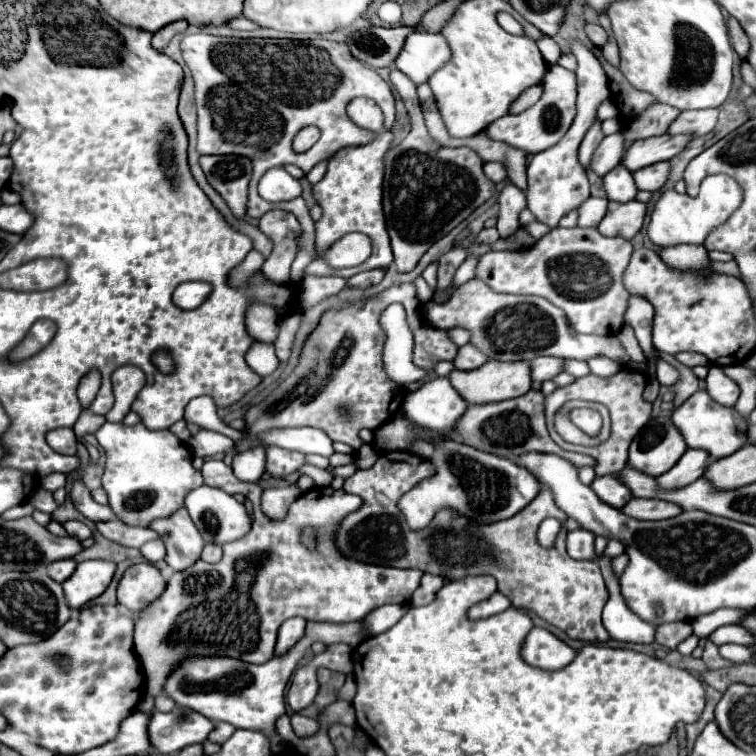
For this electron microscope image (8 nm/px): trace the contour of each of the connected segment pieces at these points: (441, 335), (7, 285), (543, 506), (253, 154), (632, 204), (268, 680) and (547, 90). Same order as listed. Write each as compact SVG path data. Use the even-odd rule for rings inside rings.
M413 283L389 287L375 297L355 303L361 305L343 305L321 315L321 321L309 333L309 339L305 339L299 363L293 373L261 403L247 409L245 433L259 435L269 429L317 427L325 431L333 441L341 441L353 447L353 451L357 453L357 433L361 431L361 427L381 427L385 421L397 415L405 397L403 387L393 383L383 369L385 333L379 325L379 317L391 303L401 303L407 311L409 327L415 339L413 363L417 367L431 371L435 367L435 361L451 361L457 355L457 345L449 339L449 331L427 325ZM339 405L349 407L349 419L339 413Z
M37 259L1 273L3 289L45 291L59 287L67 279L67 265L61 259Z
M381 451L373 467L357 471L345 479L343 489L363 499L361 509L347 515L337 529L337 547L347 557L363 563L387 565L399 569L421 569L449 581L457 581L469 575L493 575L497 579L497 591L511 599L517 609L535 611L549 625L559 627L571 639L597 643L609 641L609 633L601 623L603 605L609 599L599 565L593 561L575 561L567 555L563 529L553 549L545 549L537 543L537 527L545 517L567 521L567 515L553 503L553 493L547 487L537 495L531 505L519 511L507 521L479 525L465 519L459 511L441 509L429 527L421 531L409 529L401 515L397 501L406 492L406 484L414 484L414 478L435 475L435 467L427 459L409 451Z
M185 35L181 39L181 51L187 67L193 73L195 79L195 105L197 105L197 151L201 155L205 153L221 153L221 149L233 149L233 147L247 147L245 155L253 163L253 177L249 181L249 197L247 197L247 217L259 219L263 213L271 209L285 209L293 213L301 225L302 234L297 238L299 251L291 265L291 281L295 283L295 289L299 293L301 289L301 277L305 267L317 257L315 251L315 223L309 217L309 209L303 199L293 199L287 203L269 203L259 197L257 193L257 181L261 175L271 167L283 167L283 165L297 165L305 175L321 161L335 155L339 149L345 147L357 147L371 143L377 133L357 127L347 117L347 103L353 97L365 95L377 101L381 107L385 121L383 127L391 129L395 121L395 97L391 91L391 85L379 77L377 71L365 67L361 61L353 59L349 55L349 47L345 43L335 43L327 39L313 39L307 43L291 43L287 39L235 39L235 37L213 37L213 35ZM305 125L317 125L321 129L321 139L309 149L307 153L293 153L291 141L299 129Z
M609 201L609 211L599 223L599 231L605 237L623 237L633 239L635 233L641 229L645 219L647 205L641 201L629 201L629 203L613 203Z
M307 621L305 635L299 639L299 645L293 645L287 653L273 657L265 665L251 665L239 659L185 659L173 675L165 681L165 695L171 697L177 705L189 707L213 723L227 721L235 725L237 729L253 729L263 731L271 739L271 751L273 755L281 753L285 743L281 737L277 737L275 731L275 719L285 713L285 687L289 677L293 675L297 663L305 657L309 647L315 641L323 641L325 645L331 643L345 643L349 647L357 647L365 639L363 623L317 623Z
M551 65L545 79L543 79L543 95L541 99L527 111L519 115L505 115L491 123L487 127L487 135L497 141L505 141L511 147L517 147L525 151L527 155L541 153L555 143L561 141L561 137L567 133L575 119L575 99L577 99L577 81L575 73L561 67L561 65Z

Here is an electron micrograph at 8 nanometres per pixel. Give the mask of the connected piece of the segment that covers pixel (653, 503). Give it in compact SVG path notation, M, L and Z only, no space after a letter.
M633 497L623 509L625 515L641 521L661 521L661 519L671 519L681 513L681 507L661 501L661 499L637 499Z

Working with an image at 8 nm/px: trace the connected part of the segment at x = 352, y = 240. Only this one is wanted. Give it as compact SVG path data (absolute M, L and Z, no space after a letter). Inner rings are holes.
M349 233L331 246L325 259L333 267L355 267L361 265L369 255L371 255L371 239L361 233Z

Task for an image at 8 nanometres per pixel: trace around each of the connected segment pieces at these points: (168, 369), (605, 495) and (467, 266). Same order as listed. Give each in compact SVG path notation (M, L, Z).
M161 349L161 351L157 351L153 355L153 365L165 375L171 375L175 371L175 361L173 361L173 357L171 357L171 353L167 349Z
M617 475L597 477L591 483L591 489L599 495L601 501L609 503L615 509L621 509L633 497L631 491L625 487L625 483L621 483L621 479L617 479Z
M469 255L469 257L461 263L461 267L459 267L457 273L455 273L455 285L463 285L463 283L467 283L469 279L475 277L477 257L479 257L479 255Z

